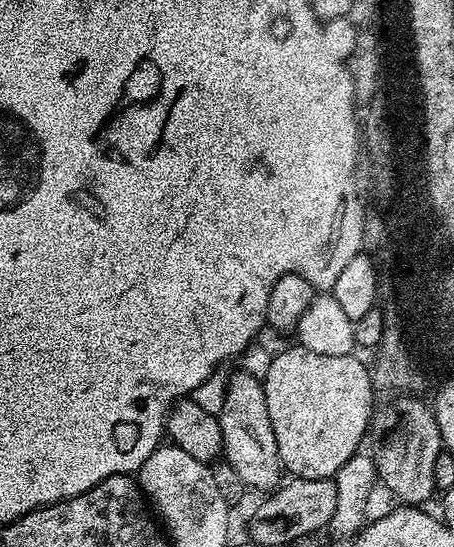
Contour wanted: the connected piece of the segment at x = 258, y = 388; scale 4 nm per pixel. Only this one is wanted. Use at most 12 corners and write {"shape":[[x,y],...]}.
{"shape":[[230,377],[224,461],[250,491],[283,481],[262,379]]}

